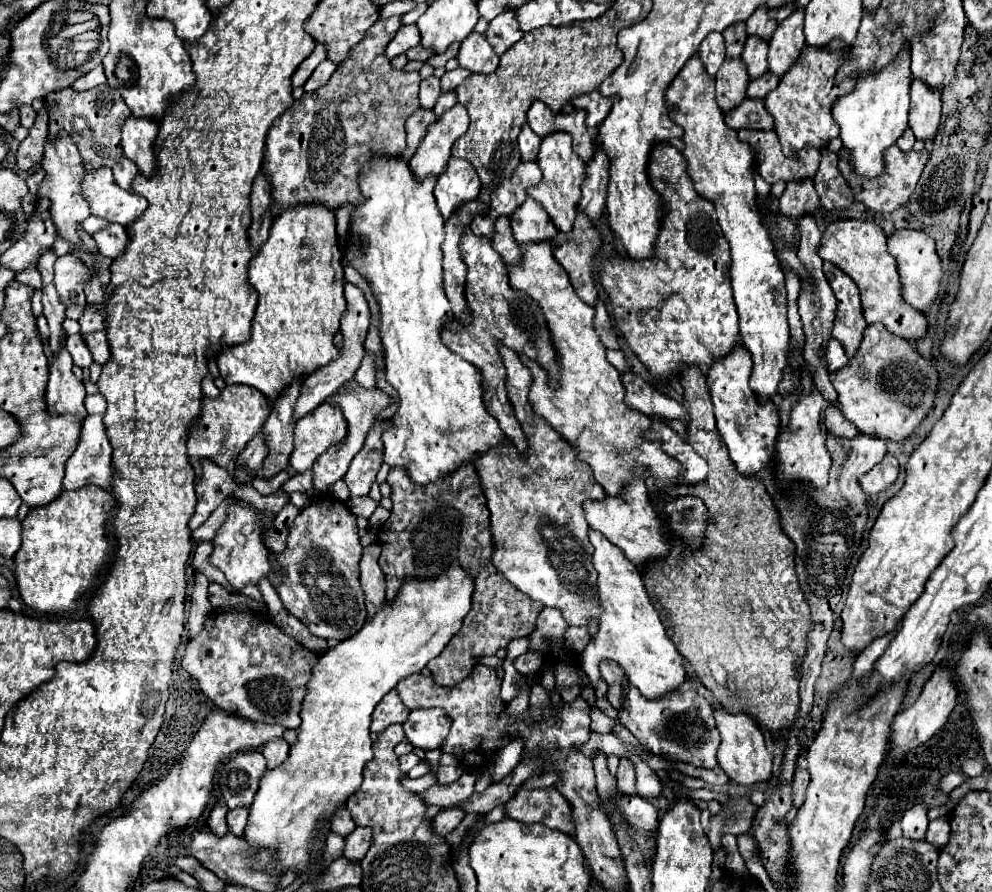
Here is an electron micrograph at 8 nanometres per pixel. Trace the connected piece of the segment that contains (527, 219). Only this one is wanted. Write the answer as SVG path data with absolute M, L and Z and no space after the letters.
M527 198L525 204L513 212L511 228L519 244L551 242L557 236L557 228L549 220L549 214L533 198Z

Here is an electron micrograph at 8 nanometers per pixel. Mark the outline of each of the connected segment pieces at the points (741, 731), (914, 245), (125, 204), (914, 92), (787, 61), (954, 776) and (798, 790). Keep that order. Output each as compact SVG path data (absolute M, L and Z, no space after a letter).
M723 708L715 710L717 728L721 732L721 746L717 752L717 762L725 774L741 786L753 786L757 782L767 782L771 778L771 754L767 752L765 738L753 718L747 714L729 714Z
M897 230L889 238L889 252L897 258L897 270L903 284L903 298L917 310L927 310L939 292L943 278L943 266L937 254L935 240L921 230Z
M111 168L89 170L89 176L85 176L85 198L93 208L93 216L125 226L133 224L147 210L147 200L139 194L125 192L113 180Z
M919 80L911 82L911 110L909 128L921 142L935 140L941 126L941 94L933 88L925 88Z
M793 12L777 26L769 40L769 72L783 78L783 74L797 62L803 48L803 12Z
M949 772L947 776L943 776L943 780L941 780L939 788L941 788L943 792L947 792L947 794L949 794L953 788L957 788L959 784L963 784L963 780L965 780L963 772Z
M795 770L795 776L793 776L793 804L795 806L801 806L805 802L805 792L807 792L807 786L809 786L809 772L807 770Z

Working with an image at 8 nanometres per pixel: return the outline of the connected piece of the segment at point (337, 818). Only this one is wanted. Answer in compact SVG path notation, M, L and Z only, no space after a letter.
M345 806L337 808L337 812L333 814L333 820L331 820L331 831L345 837L353 831L353 828L356 828L356 825L351 820L349 810Z

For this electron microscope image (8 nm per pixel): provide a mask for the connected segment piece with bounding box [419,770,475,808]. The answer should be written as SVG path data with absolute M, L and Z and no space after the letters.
M465 770L461 774L461 778L449 786L433 786L427 792L421 792L419 796L427 802L427 804L439 804L443 808L449 806L461 806L463 802L467 802L473 792L475 792L475 770Z

